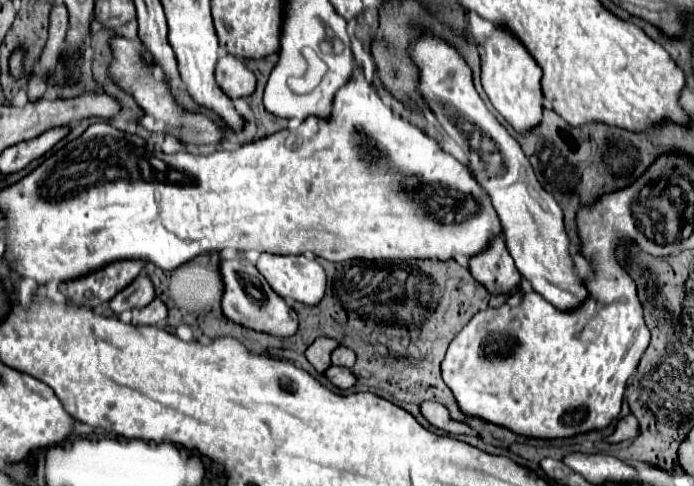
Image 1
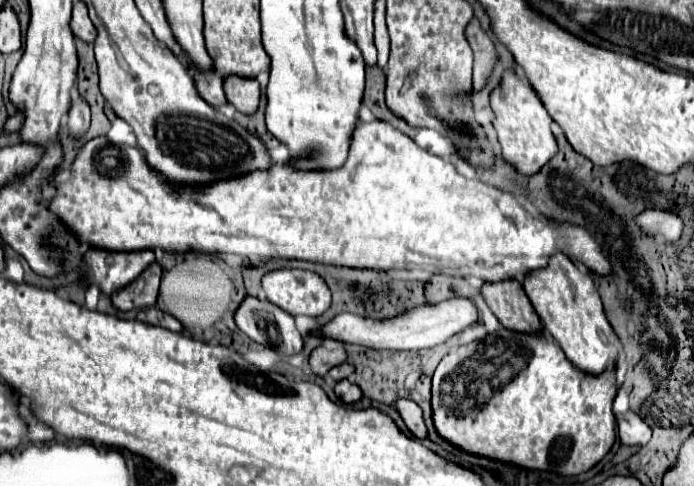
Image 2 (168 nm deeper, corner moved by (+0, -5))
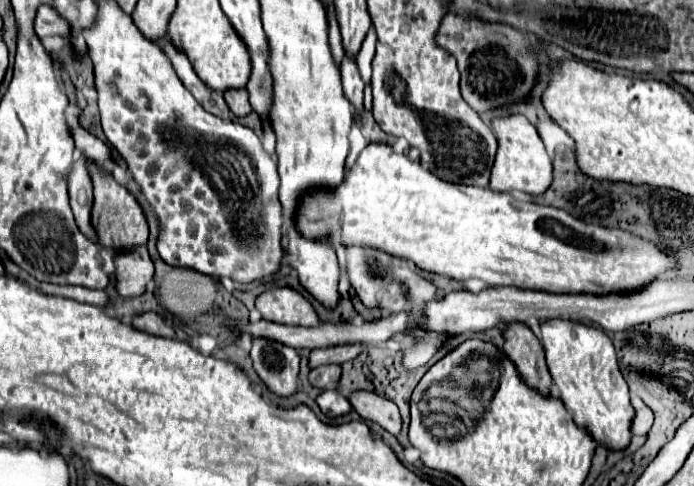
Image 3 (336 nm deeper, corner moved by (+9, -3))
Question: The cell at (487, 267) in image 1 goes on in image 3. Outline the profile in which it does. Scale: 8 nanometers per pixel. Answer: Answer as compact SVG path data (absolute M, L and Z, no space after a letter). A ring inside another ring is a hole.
M505 323L503 327L503 351L517 363L523 379L535 389L549 393L553 389L553 381L545 363L545 351L537 335L529 329L527 323Z

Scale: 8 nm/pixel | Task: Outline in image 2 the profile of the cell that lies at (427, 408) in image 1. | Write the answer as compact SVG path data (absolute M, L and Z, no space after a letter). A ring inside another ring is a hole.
M396 399L394 409L398 411L398 415L402 417L402 421L408 427L408 431L414 437L426 439L426 427L424 427L424 419L422 419L422 409L414 401L410 401L410 399Z

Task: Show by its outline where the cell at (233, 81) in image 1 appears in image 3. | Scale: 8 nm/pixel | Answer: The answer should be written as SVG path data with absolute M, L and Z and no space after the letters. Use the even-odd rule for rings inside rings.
M227 89L225 91L225 101L231 109L233 115L243 117L251 113L251 103L249 103L249 93L245 89Z

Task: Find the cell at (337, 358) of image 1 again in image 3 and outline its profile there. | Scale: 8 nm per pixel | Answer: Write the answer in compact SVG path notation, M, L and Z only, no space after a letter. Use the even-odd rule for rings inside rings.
M321 365L311 369L309 383L319 389L335 389L341 379L341 367L339 365Z

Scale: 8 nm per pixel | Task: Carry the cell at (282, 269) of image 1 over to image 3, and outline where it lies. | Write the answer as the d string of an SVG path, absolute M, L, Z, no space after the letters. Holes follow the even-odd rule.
M271 287L263 291L255 307L261 311L263 319L281 321L289 325L317 325L319 317L309 303L297 289L293 287Z

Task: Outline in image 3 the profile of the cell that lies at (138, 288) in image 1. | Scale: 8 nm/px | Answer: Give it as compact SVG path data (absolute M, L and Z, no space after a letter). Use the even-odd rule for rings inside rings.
M135 247L115 257L115 289L121 297L139 297L153 281L155 267L147 253L147 247Z

